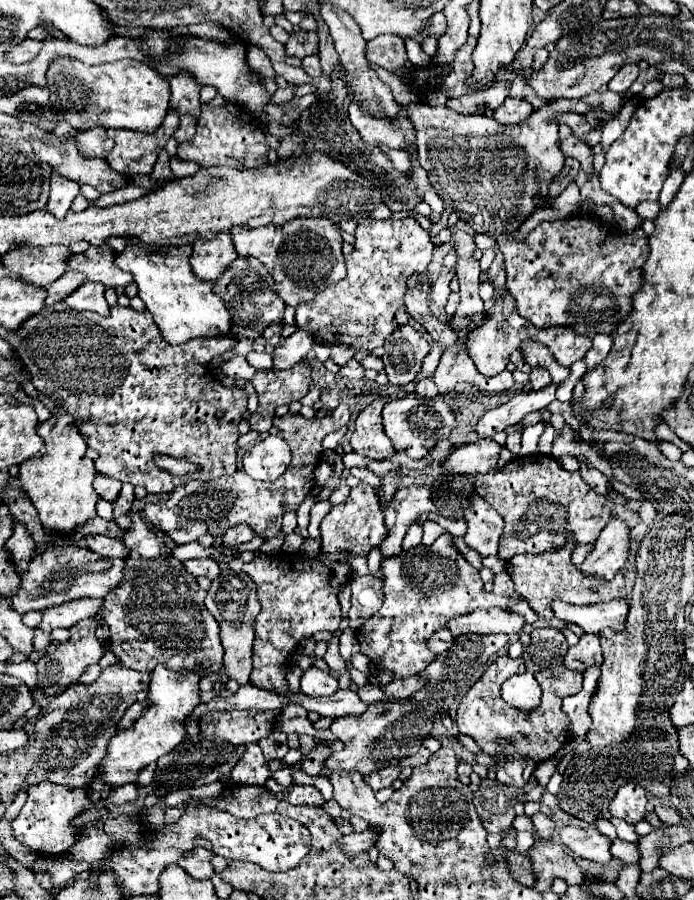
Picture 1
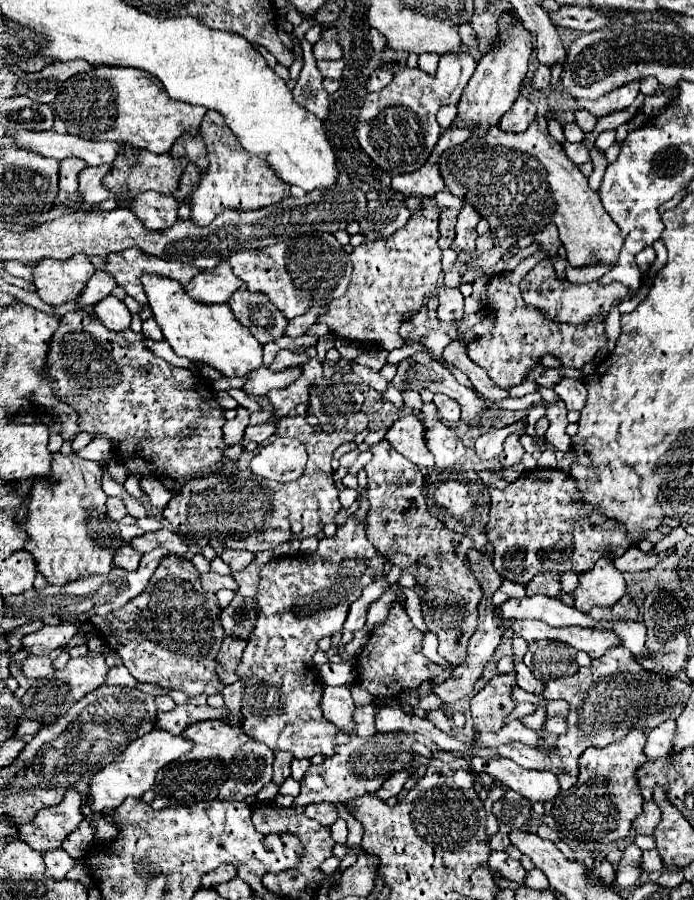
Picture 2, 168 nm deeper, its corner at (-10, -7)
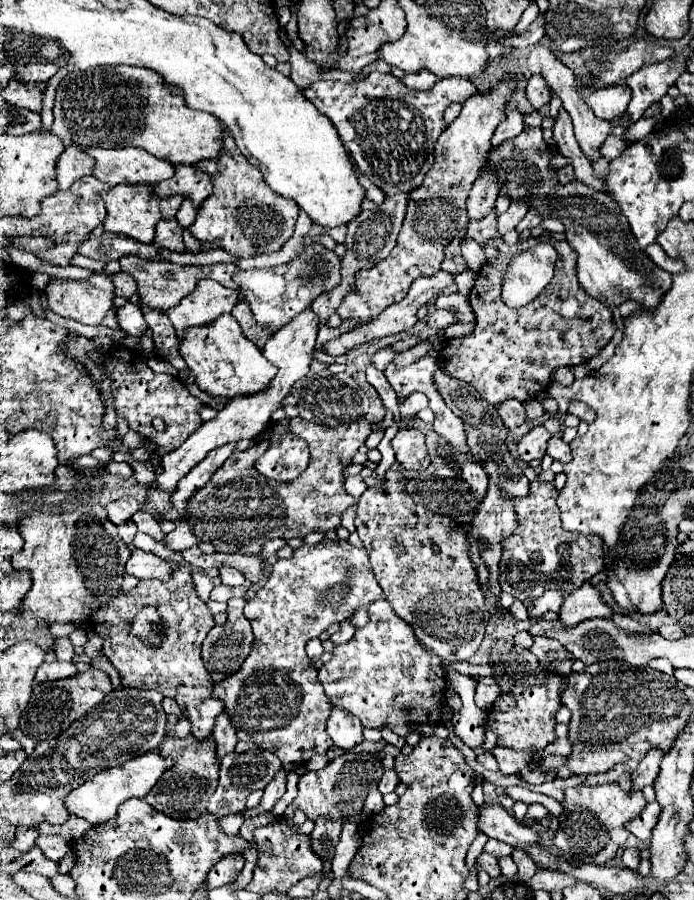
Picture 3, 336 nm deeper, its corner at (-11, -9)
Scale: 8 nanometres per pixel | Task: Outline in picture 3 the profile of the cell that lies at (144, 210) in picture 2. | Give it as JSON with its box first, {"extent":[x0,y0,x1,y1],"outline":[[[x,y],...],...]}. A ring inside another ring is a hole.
{"extent":[156,219,184,251],"outline":[[[162,219],[156,225],[156,241],[160,247],[166,247],[170,251],[184,251],[182,243],[182,227],[174,219]]]}

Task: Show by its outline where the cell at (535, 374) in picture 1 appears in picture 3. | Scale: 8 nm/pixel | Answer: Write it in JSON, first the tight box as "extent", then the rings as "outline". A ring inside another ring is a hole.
{"extent":[546,431,570,463],"outline":[[[558,431],[556,435],[552,435],[552,439],[548,441],[548,451],[546,451],[552,459],[558,459],[562,463],[570,461],[570,445],[562,441],[562,431]]]}

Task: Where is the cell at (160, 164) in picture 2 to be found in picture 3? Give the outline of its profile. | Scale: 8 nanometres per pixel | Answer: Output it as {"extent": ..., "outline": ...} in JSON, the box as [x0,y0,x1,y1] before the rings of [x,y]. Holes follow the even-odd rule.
{"extent":[102,185,184,243],"outline":[[[118,185],[102,193],[102,201],[108,209],[104,229],[110,233],[128,235],[142,243],[154,241],[154,227],[160,217],[174,217],[184,197],[150,197],[150,189],[152,185]]]}

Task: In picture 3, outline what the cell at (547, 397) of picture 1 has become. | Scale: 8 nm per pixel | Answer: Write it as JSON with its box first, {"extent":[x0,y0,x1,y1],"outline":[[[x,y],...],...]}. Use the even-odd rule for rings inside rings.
{"extent":[462,459,488,497],"outline":[[[476,459],[468,461],[462,467],[462,477],[468,481],[468,485],[470,485],[472,491],[476,491],[480,497],[484,497],[486,487],[488,487],[488,475],[486,475],[486,471],[482,469],[482,465]]]}

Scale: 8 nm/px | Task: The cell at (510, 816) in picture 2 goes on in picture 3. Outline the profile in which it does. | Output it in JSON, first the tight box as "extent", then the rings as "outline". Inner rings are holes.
{"extent":[484,839,514,857],"outline":[[[488,839],[488,843],[484,845],[484,851],[486,853],[492,853],[496,857],[504,857],[504,855],[510,855],[514,849],[502,841],[494,841],[494,839]]]}

